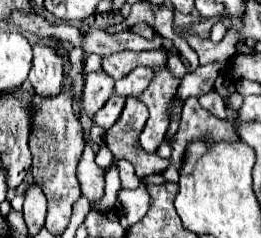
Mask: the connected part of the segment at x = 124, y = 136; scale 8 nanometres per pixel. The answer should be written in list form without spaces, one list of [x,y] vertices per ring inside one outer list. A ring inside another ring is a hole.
[[[127,97],[121,117],[105,137],[107,147],[113,151],[113,157],[131,161],[137,175],[163,173],[169,165],[169,159],[161,161],[159,157],[145,153],[139,145],[139,133],[143,131],[147,117],[147,105],[137,101],[137,97]]]

